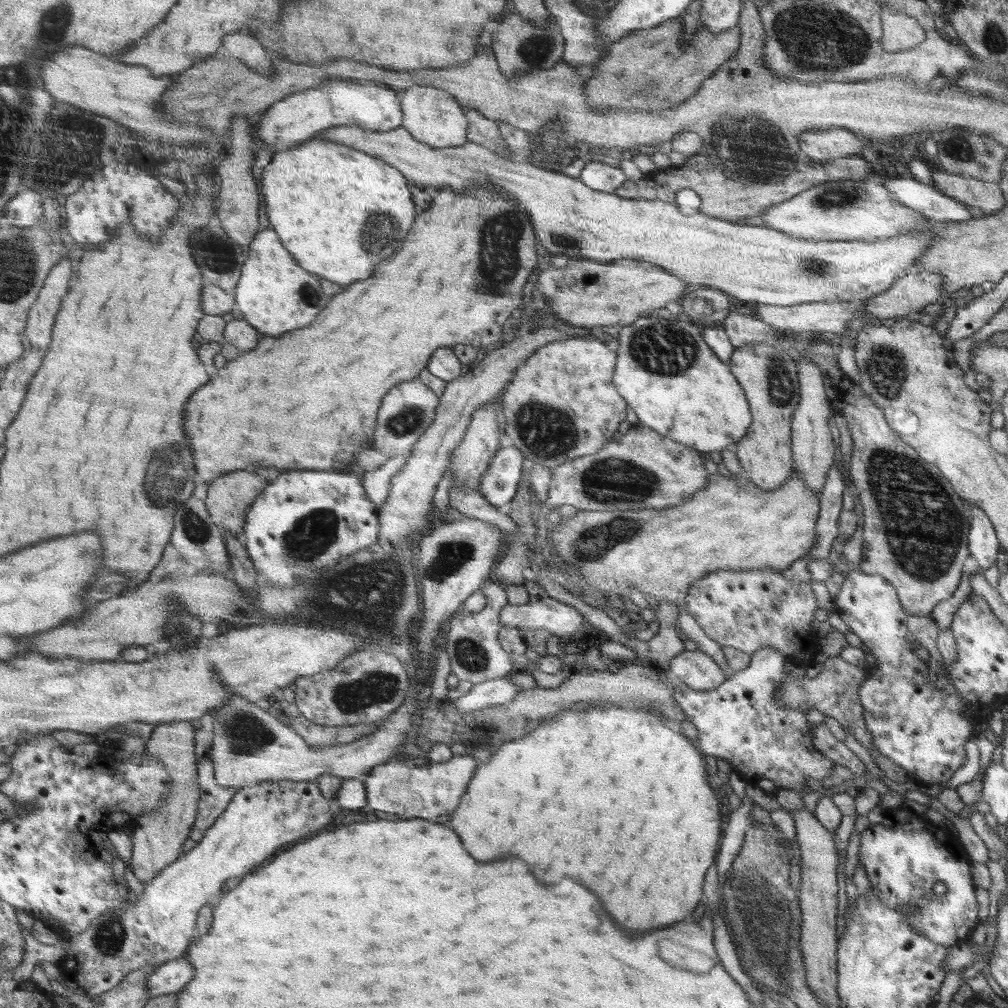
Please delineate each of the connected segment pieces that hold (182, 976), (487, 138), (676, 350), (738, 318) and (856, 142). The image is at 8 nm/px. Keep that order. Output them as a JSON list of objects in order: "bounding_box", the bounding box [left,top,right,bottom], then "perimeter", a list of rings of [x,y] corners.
[{"bounding_box":[148,954,196,999],"perimeter":[[[184,954],[180,959],[158,968],[148,981],[152,999],[184,990],[186,984],[190,984],[196,976],[192,964],[188,954]]]},{"bounding_box":[463,109,511,159],"perimeter":[[[464,109],[463,111],[471,122],[470,128],[467,129],[467,142],[485,146],[488,150],[494,151],[505,159],[511,158],[511,150],[508,148],[507,142],[501,137],[496,121],[486,119],[473,109]]]},{"bounding_box":[614,308,754,455],"perimeter":[[[664,308],[652,311],[652,315],[640,317],[640,322],[623,326],[618,332],[620,366],[616,366],[614,383],[644,426],[663,435],[668,434],[668,438],[682,442],[702,455],[715,451],[721,453],[749,432],[754,416],[751,414],[750,403],[730,368],[705,343],[703,326],[696,320],[690,322],[686,318],[688,316],[670,314]]]},{"bounding_box":[721,311,777,348],"perimeter":[[[729,311],[721,325],[725,328],[725,333],[734,348],[742,348],[751,342],[753,344],[759,342],[777,344],[776,330],[754,314],[745,316],[735,311]]]},{"bounding_box":[798,129,864,161],"perimeter":[[[850,129],[807,130],[798,135],[799,150],[815,161],[855,156],[864,148],[861,138]]]}]

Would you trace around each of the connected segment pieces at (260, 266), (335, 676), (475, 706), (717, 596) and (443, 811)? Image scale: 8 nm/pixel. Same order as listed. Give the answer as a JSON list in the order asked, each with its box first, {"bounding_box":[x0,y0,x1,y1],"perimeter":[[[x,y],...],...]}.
[{"bounding_box":[234,228,330,337],"perimeter":[[[266,228],[260,231],[247,250],[248,260],[234,295],[245,319],[264,336],[278,337],[308,326],[330,302],[330,298],[320,288],[320,278],[294,262],[294,255],[284,248],[274,230]]]},{"bounding_box":[293,647,410,727],"perimeter":[[[365,647],[339,662],[332,670],[323,670],[323,672],[310,677],[300,677],[293,685],[297,698],[294,703],[302,716],[319,726],[348,727],[365,723],[376,726],[388,720],[389,716],[406,700],[408,682],[410,682],[408,674],[402,666],[402,661],[398,660],[396,655],[384,653],[376,648]]]},{"bounding_box":[453,676,521,712],"perimeter":[[[504,676],[476,684],[469,692],[453,700],[453,705],[459,712],[472,712],[510,702],[521,690],[509,679],[510,676]]]},{"bounding_box":[686,568,821,668],"perimeter":[[[755,568],[754,570],[717,570],[697,580],[686,594],[686,609],[698,622],[708,637],[721,646],[733,646],[753,655],[762,647],[776,647],[788,657],[789,662],[807,668],[815,660],[821,644],[820,637],[810,630],[816,612],[816,598],[810,583],[794,583],[783,577],[783,570]]]},{"bounding_box":[365,756,478,820],"perimeter":[[[453,756],[443,763],[425,764],[422,767],[408,767],[404,761],[392,758],[384,765],[375,766],[365,778],[370,810],[392,812],[402,818],[448,820],[460,806],[463,794],[469,789],[478,764],[475,756]]]}]

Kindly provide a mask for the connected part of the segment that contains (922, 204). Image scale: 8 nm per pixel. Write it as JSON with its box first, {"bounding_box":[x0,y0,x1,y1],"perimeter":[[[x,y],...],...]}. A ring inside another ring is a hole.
{"bounding_box":[885,173,979,222],"perimeter":[[[904,173],[901,178],[888,179],[885,183],[888,190],[902,205],[912,207],[934,222],[960,222],[979,215],[973,208],[966,207],[949,196],[943,195],[910,175]]]}

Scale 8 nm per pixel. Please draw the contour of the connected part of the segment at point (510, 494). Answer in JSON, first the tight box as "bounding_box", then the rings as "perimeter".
{"bounding_box":[478,447,524,509],"perimeter":[[[504,447],[499,450],[490,468],[484,472],[478,492],[492,506],[503,509],[516,495],[522,478],[524,456],[516,447]]]}

